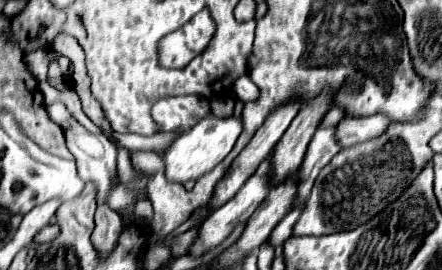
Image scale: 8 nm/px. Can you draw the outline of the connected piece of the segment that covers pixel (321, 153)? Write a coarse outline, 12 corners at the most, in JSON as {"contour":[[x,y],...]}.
{"contour":[[335,127],[319,129],[301,163],[299,197],[307,199],[319,171],[341,151]]}

